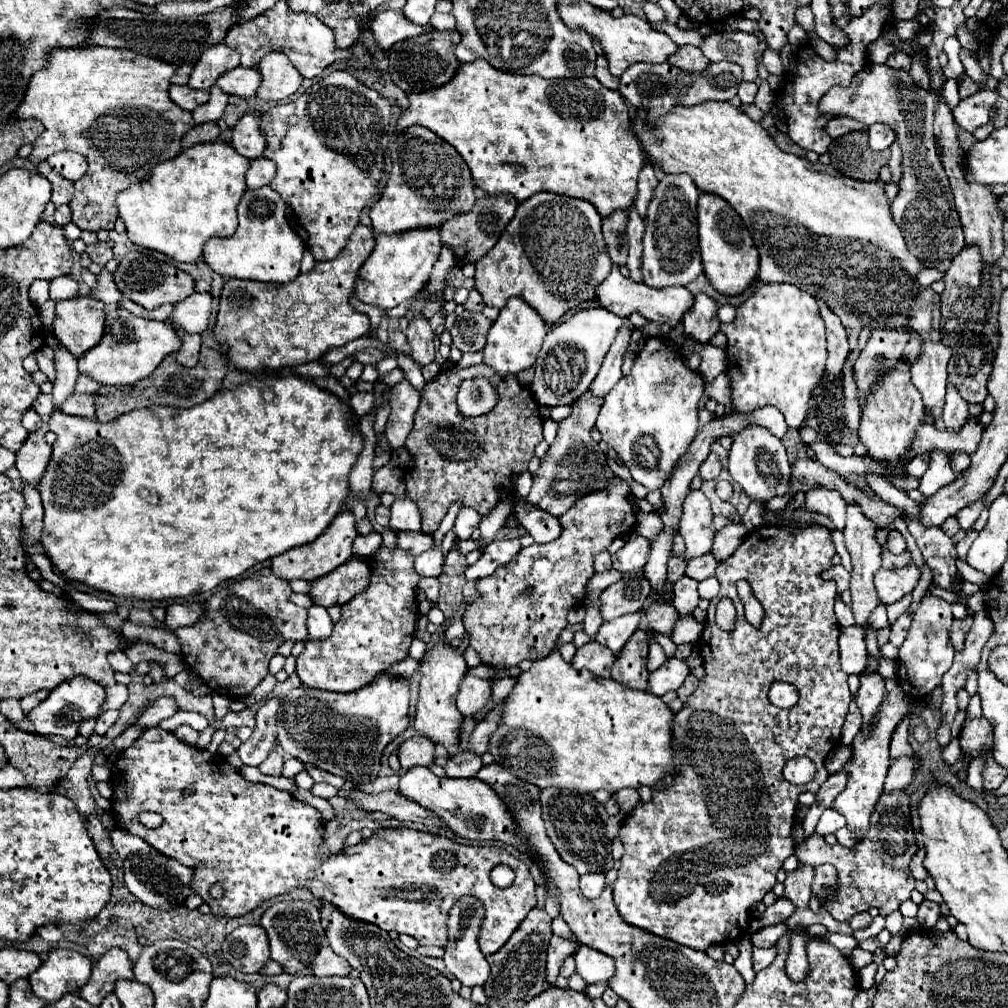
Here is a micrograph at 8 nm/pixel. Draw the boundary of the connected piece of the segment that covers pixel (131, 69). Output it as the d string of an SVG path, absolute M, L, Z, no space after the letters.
M89 46L89 48L67 48L49 52L49 68L39 70L25 92L21 106L15 112L15 118L37 118L43 122L45 132L37 138L35 148L29 156L33 164L47 160L53 152L73 150L85 156L89 168L81 180L75 182L75 192L69 208L73 222L81 230L113 230L119 210L115 198L121 190L129 188L135 182L141 182L153 166L175 158L181 152L181 138L195 126L191 112L179 108L169 98L171 76L177 66L171 66L159 58L147 58L135 54L133 50Z

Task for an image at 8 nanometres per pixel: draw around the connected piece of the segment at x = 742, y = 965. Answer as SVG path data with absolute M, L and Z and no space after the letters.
M747 934L743 938L737 938L735 944L739 948L739 956L733 960L733 966L743 974L743 978L747 982L753 982L753 978L755 978L755 970L753 970L753 962L751 962L753 946L747 942Z

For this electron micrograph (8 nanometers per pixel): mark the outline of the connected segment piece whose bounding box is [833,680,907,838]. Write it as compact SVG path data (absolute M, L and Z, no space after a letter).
M885 680L885 696L879 706L879 714L871 724L871 730L861 730L851 744L851 758L847 760L847 788L835 798L833 810L847 818L847 828L863 838L869 832L869 816L875 810L875 802L883 794L883 780L889 768L889 742L893 730L907 714L907 694L895 680Z

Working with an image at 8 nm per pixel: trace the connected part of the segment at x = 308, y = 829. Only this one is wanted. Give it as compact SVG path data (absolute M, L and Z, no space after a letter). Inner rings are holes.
M159 726L147 728L139 740L119 752L111 768L109 786L113 790L111 816L115 824L129 834L143 838L163 856L193 868L191 888L211 906L215 916L245 916L273 896L289 894L295 888L305 888L315 900L333 904L341 914L353 920L375 924L385 932L397 930L399 934L409 934L419 944L445 948L451 906L463 896L473 896L485 906L485 918L477 942L481 952L489 956L511 938L529 910L533 910L537 904L535 882L529 868L503 848L463 846L455 840L409 828L379 828L373 832L373 836L363 838L357 846L347 846L345 850L331 854L323 844L325 824L313 806L299 802L285 790L245 780L239 770L233 770L233 766L225 762L223 756L189 746L173 732L167 732ZM187 788L191 790L189 796L185 796ZM147 810L161 814L165 820L163 826L155 830L145 828L139 822L139 814ZM497 864L507 864L515 872L515 882L511 886L497 888L491 882L489 874ZM215 882L221 882L225 888L225 896L221 900L213 900L209 896L209 886Z

